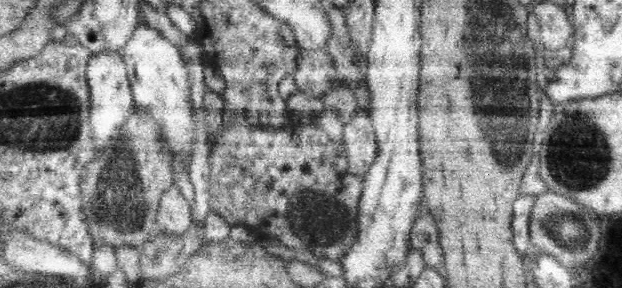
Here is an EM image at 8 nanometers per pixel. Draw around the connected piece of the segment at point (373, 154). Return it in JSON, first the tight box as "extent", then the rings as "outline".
{"extent":[342,110,378,177],"outline":[[[359,110],[344,126],[342,148],[345,148],[349,173],[364,177],[377,158],[378,151],[375,146],[365,147],[368,144],[375,145],[376,142],[372,119],[367,111]]]}

